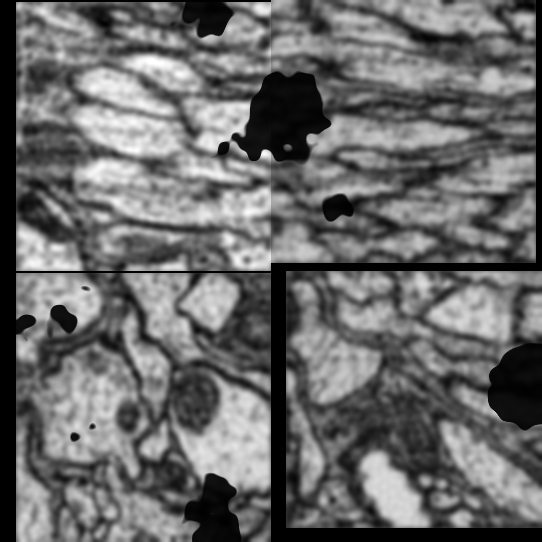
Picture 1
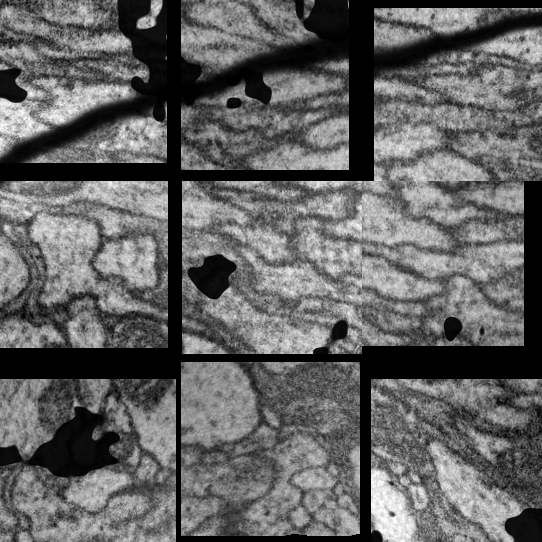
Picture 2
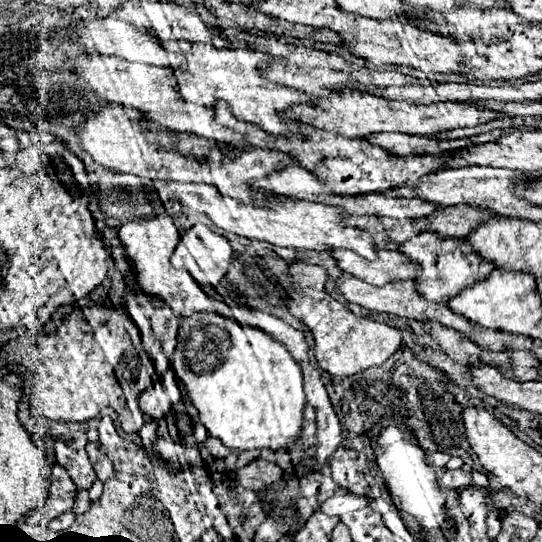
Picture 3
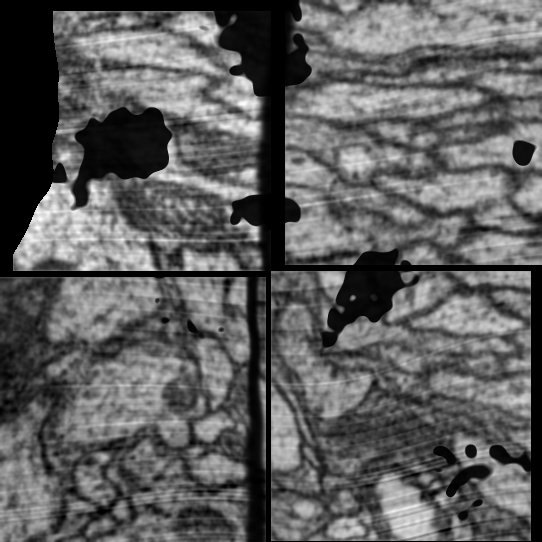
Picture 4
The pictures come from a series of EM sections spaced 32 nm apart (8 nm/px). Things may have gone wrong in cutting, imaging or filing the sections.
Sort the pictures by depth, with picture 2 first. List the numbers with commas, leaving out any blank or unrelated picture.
2, 4, 3, 1

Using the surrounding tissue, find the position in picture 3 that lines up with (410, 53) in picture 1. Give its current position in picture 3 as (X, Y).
(424, 31)

